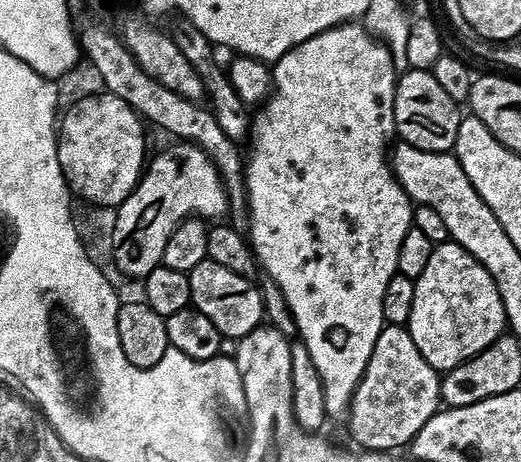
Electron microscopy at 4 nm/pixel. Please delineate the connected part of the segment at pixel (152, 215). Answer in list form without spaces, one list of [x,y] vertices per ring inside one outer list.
[[[172,142],[174,144],[170,145],[169,148],[164,148],[160,153],[153,155],[151,159],[149,159],[149,163],[152,166],[152,170],[148,173],[147,180],[144,180],[144,183],[138,188],[138,192],[136,194],[130,194],[128,196],[128,202],[126,202],[126,206],[122,208],[122,212],[117,214],[117,218],[114,221],[116,225],[116,234],[112,235],[112,244],[109,246],[108,250],[118,258],[118,262],[120,262],[120,266],[124,268],[124,270],[128,270],[128,272],[147,272],[157,267],[160,263],[162,252],[165,249],[166,241],[170,238],[170,234],[173,233],[173,230],[177,225],[181,223],[182,220],[187,219],[191,216],[201,216],[204,218],[209,218],[208,216],[216,216],[212,218],[218,218],[220,214],[225,215],[227,213],[228,207],[228,195],[226,195],[226,190],[224,188],[223,182],[220,180],[219,174],[216,172],[216,166],[214,162],[203,152],[203,150],[194,143],[189,142]]]

